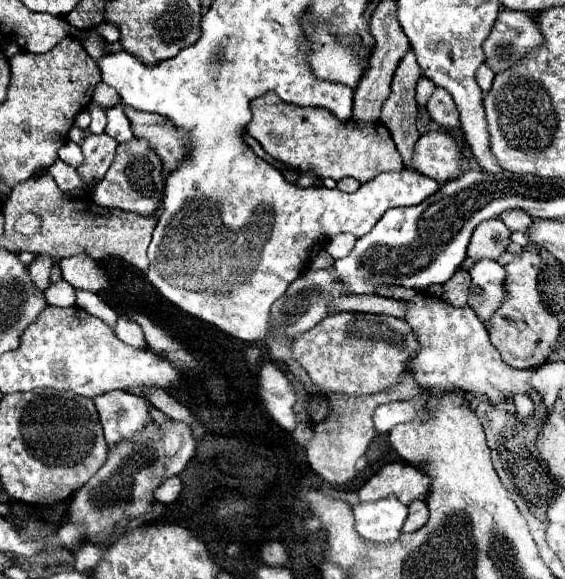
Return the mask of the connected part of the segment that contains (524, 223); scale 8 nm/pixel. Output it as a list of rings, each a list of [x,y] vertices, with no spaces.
[[[505,211],[505,215],[501,215],[501,221],[511,231],[521,231],[521,233],[527,233],[527,229],[533,225],[533,219],[523,211]]]

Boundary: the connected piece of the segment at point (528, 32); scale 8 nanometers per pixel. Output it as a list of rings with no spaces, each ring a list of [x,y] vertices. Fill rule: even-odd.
[[[501,9],[491,35],[483,43],[485,61],[495,73],[503,73],[515,67],[527,53],[539,49],[545,43],[537,21],[525,11]]]

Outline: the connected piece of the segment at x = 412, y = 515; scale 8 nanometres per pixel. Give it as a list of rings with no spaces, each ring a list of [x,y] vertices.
[[[417,501],[409,505],[409,517],[403,525],[403,533],[413,533],[417,529],[421,529],[429,519],[429,509],[425,505],[425,501]]]

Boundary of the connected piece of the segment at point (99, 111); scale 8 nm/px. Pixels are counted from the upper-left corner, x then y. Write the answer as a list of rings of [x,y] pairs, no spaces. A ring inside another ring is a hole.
[[[91,103],[91,105],[87,107],[87,111],[89,111],[89,115],[91,115],[91,125],[89,125],[91,133],[103,133],[103,131],[105,131],[105,125],[107,125],[105,109],[103,109],[101,105],[97,105],[97,103]]]

